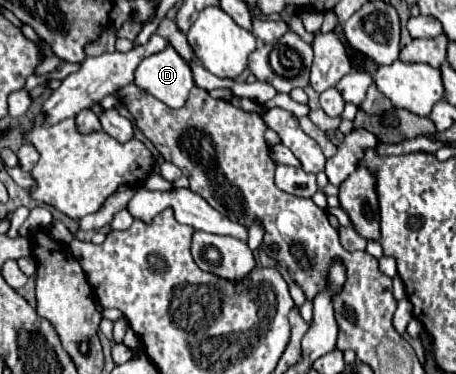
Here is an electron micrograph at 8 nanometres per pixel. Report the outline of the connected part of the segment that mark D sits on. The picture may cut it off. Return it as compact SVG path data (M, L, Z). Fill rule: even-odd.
M168 46L138 64L134 84L170 108L182 108L194 88L194 78L186 60Z

